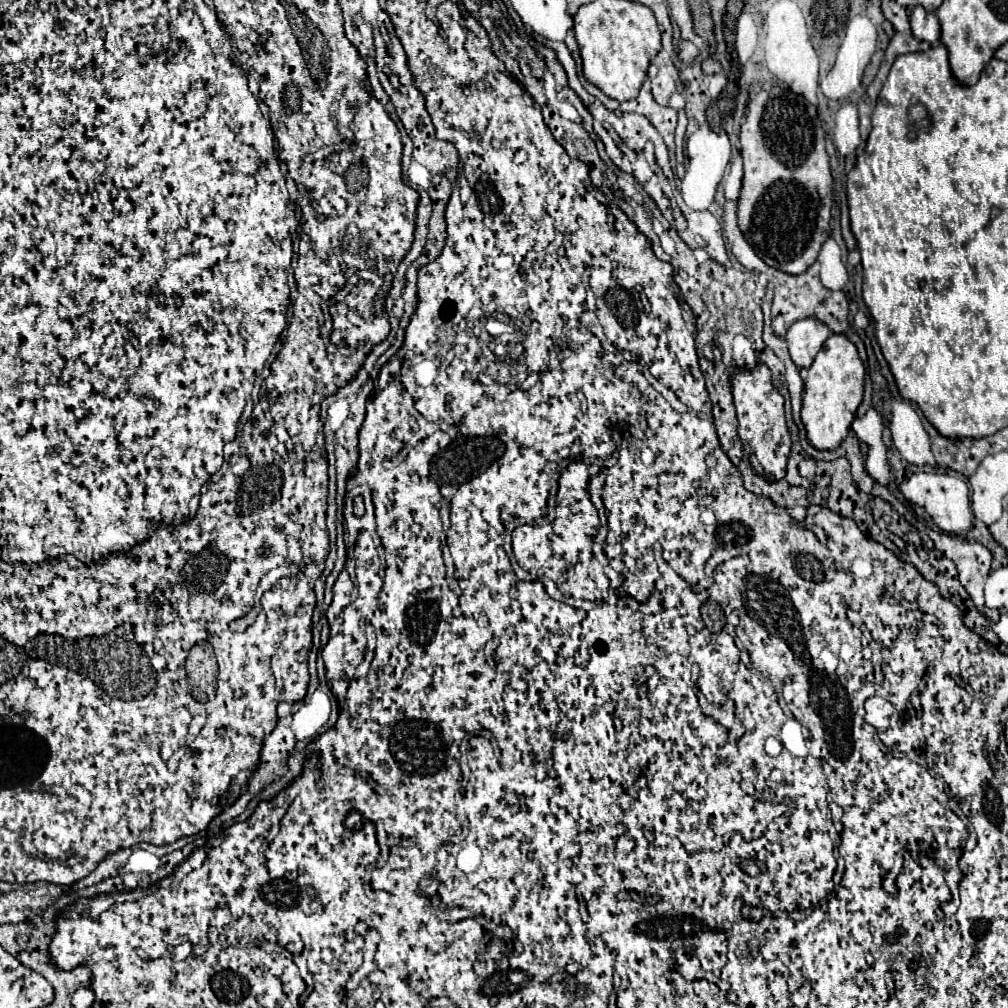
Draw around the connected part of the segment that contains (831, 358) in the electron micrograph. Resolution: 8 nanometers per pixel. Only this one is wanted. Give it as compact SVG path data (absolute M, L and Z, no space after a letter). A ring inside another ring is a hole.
M832 334L808 368L804 388L802 422L808 442L816 450L836 450L850 432L850 424L856 418L856 408L860 406L864 392L864 364L856 346L846 336Z

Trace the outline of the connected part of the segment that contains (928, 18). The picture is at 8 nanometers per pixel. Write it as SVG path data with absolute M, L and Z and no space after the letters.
M916 6L910 12L910 28L912 28L912 36L916 36L916 40L924 40L930 46L938 44L940 38L940 24L934 12L926 12L922 6Z

